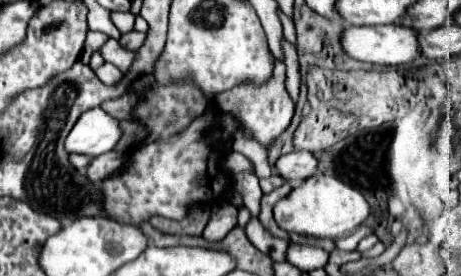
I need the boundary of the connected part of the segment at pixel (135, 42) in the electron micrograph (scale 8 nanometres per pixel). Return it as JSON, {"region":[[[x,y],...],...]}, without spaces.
{"region":[[[129,31],[129,33],[121,35],[121,39],[119,39],[119,45],[121,45],[123,49],[127,49],[127,51],[135,51],[135,49],[139,49],[139,45],[141,45],[143,41],[145,41],[145,33]]]}

